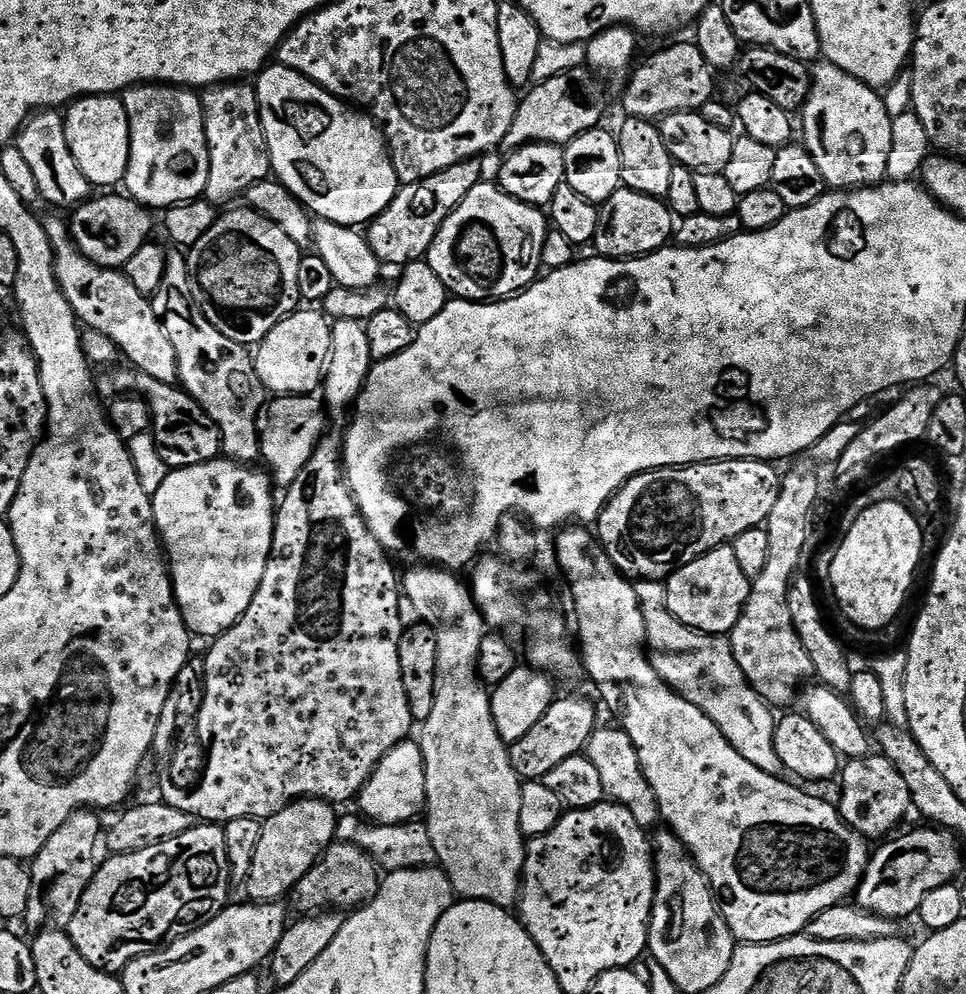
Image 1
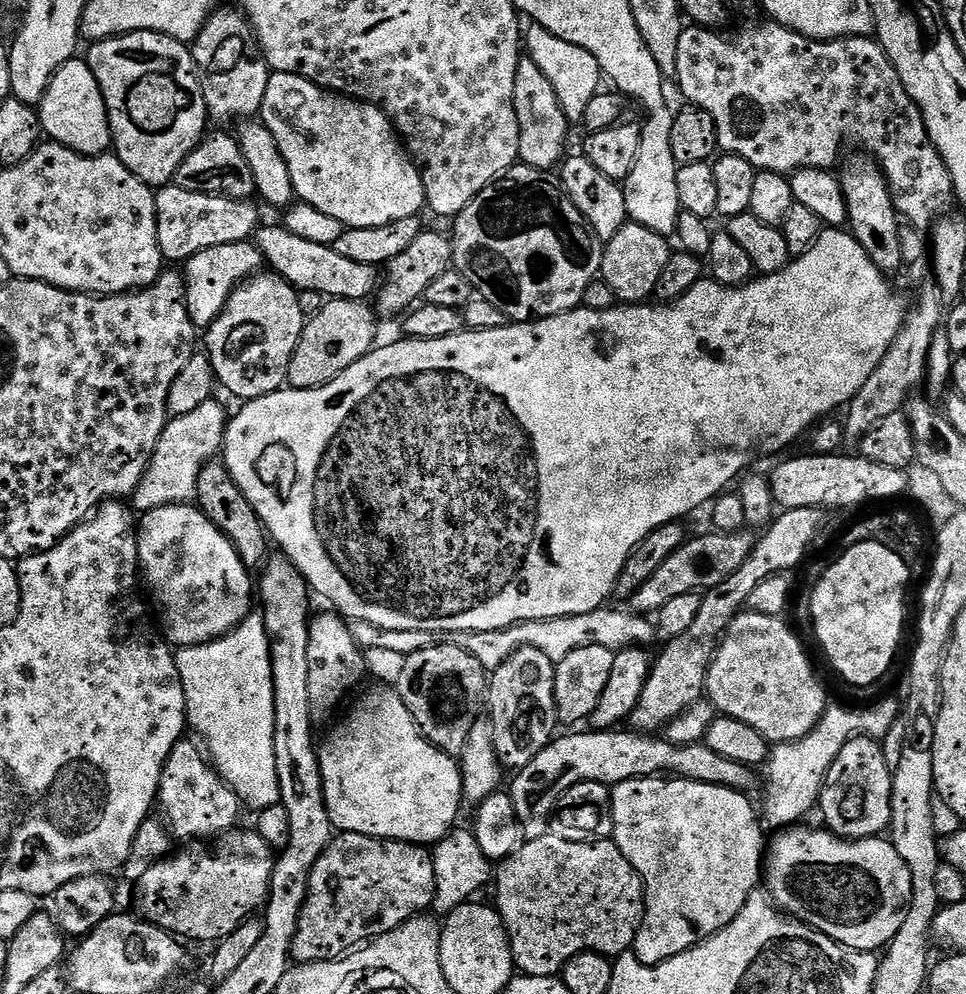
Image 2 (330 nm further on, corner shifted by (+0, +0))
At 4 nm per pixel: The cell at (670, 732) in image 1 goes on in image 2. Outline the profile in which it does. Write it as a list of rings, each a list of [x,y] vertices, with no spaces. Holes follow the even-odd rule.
[[[793,826],[781,831],[776,841],[771,841],[766,852],[766,895],[773,905],[793,920],[817,928],[834,942],[856,952],[879,953],[887,949],[904,921],[911,902],[911,874],[902,855],[888,838],[870,840],[845,840],[823,827]]]

